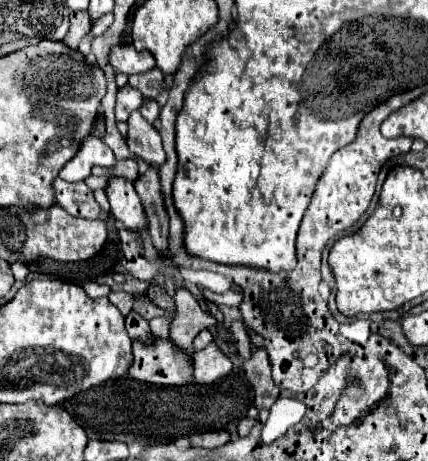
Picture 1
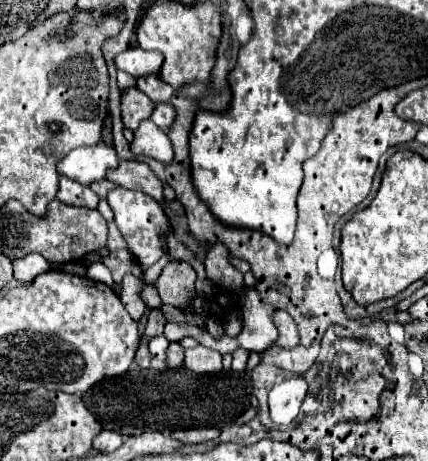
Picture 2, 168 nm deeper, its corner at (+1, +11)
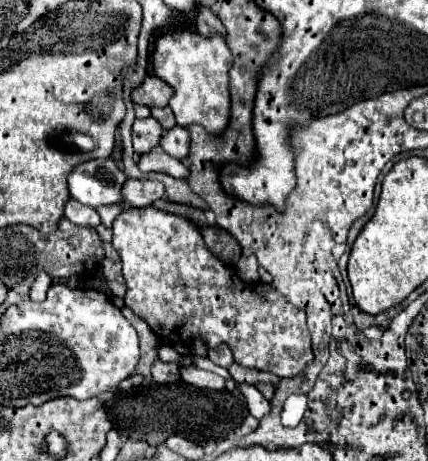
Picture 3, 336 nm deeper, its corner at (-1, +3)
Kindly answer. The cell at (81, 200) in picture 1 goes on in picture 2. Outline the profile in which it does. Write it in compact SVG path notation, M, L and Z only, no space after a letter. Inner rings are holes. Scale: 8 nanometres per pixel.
M60 175L58 199L62 203L66 203L66 205L88 207L88 209L96 209L96 205L98 205L98 195L88 185L72 181L72 179L64 177L64 175Z

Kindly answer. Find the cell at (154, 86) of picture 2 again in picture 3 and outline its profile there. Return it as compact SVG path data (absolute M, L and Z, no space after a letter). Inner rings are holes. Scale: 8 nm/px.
M158 107L158 109L152 109L152 115L160 121L160 125L162 125L164 131L168 131L168 129L172 129L172 127L176 125L174 113L172 113L170 107Z

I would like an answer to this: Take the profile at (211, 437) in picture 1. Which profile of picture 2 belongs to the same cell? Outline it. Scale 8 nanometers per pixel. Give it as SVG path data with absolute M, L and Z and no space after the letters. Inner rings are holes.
M196 427L196 429L180 429L174 431L172 437L182 441L182 443L200 443L200 441L210 441L220 435L218 429L208 429L208 427Z

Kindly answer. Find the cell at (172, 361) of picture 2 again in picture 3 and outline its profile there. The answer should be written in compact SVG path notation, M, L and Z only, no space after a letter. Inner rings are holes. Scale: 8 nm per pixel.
M156 359L152 365L152 377L160 385L176 383L176 381L180 381L180 369L176 363L164 363L164 361Z

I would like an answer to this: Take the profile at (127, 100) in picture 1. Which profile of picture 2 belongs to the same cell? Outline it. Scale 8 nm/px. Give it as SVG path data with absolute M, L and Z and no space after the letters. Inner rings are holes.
M136 87L124 89L122 97L120 97L120 109L122 109L124 127L134 131L140 121L150 117L152 105L154 103L148 101L148 97L144 97L144 93L140 93L140 89L136 89Z

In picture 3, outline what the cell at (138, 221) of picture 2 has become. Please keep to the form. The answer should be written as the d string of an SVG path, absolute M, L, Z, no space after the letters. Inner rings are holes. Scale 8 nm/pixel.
M154 207L122 211L112 225L112 247L122 261L122 275L126 281L124 305L144 319L162 341L190 345L194 339L202 339L208 349L218 349L226 343L238 365L254 367L278 377L296 377L314 361L304 309L294 307L274 289L260 293L244 283L230 265L206 247L204 237L192 219L164 213Z

